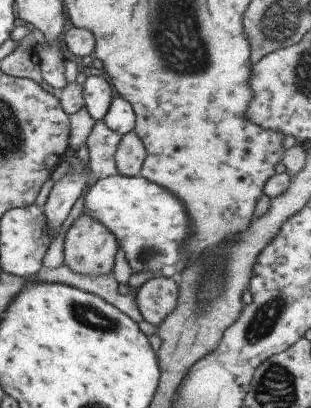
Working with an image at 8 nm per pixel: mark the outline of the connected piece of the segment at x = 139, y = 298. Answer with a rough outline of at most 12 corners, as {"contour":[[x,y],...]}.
{"contour":[[155,276],[136,291],[135,306],[153,326],[175,308],[177,286]]}

